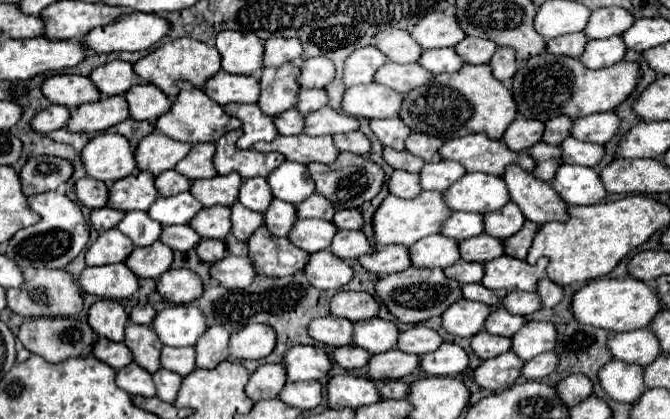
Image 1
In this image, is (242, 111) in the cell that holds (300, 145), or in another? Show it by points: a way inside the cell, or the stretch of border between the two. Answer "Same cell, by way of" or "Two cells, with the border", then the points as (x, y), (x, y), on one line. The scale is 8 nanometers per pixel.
Two cells, with the border (253, 147), (257, 142), (260, 141), (272, 142), (278, 135)

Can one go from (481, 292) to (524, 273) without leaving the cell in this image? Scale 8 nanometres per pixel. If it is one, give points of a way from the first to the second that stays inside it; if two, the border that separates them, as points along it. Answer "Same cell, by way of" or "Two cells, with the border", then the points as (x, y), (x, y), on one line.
Two cells, with the border (482, 283), (483, 286), (485, 286), (485, 288), (491, 290), (505, 289), (508, 290), (510, 293)

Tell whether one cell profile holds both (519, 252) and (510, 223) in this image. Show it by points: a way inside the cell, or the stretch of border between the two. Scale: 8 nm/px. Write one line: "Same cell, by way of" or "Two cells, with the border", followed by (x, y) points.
Two cells, with the border (504, 241), (517, 234), (526, 220)

